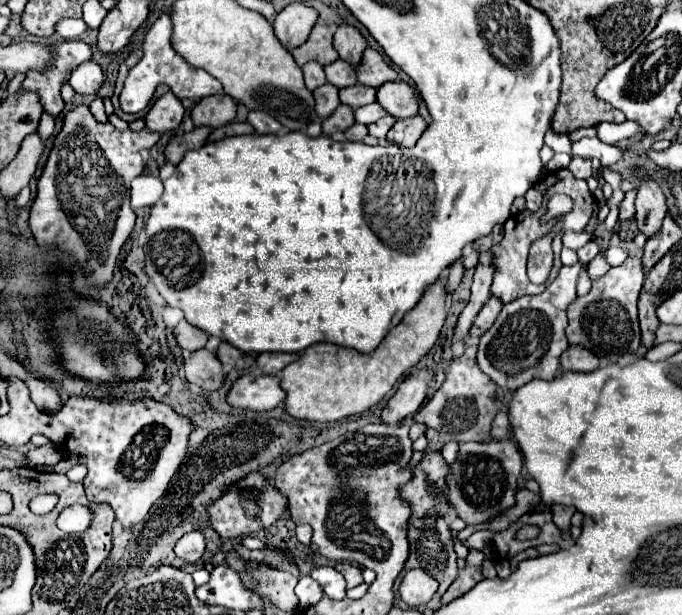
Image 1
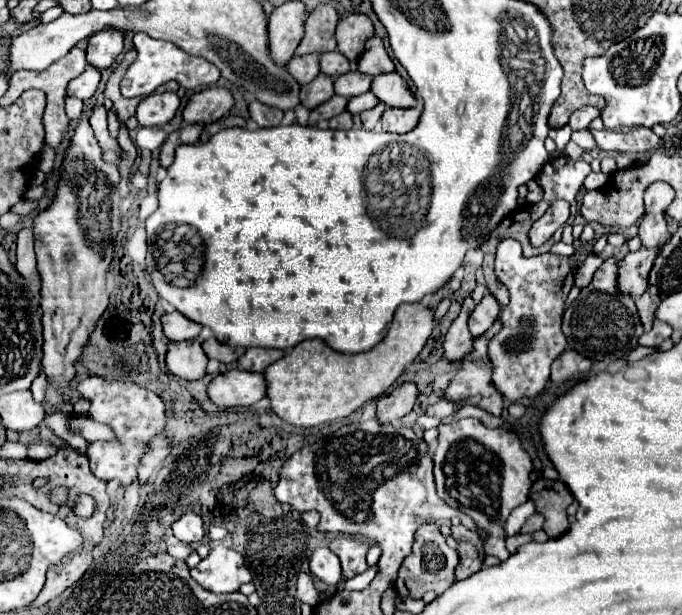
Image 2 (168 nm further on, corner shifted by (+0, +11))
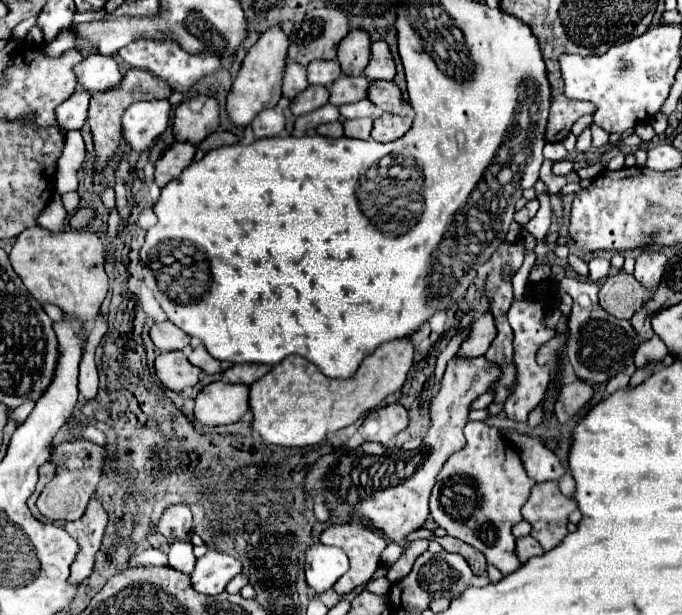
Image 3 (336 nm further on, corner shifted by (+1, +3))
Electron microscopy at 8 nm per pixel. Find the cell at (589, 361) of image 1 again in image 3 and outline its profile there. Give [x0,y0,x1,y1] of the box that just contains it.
[553,378,593,424]

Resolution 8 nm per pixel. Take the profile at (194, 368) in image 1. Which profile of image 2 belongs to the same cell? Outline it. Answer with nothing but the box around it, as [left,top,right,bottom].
[166,340,208,380]

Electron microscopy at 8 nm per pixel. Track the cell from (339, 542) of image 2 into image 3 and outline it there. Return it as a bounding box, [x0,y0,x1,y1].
[321,524,387,594]

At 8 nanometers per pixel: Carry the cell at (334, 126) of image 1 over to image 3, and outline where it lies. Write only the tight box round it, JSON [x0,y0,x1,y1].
[295,104,339,132]

